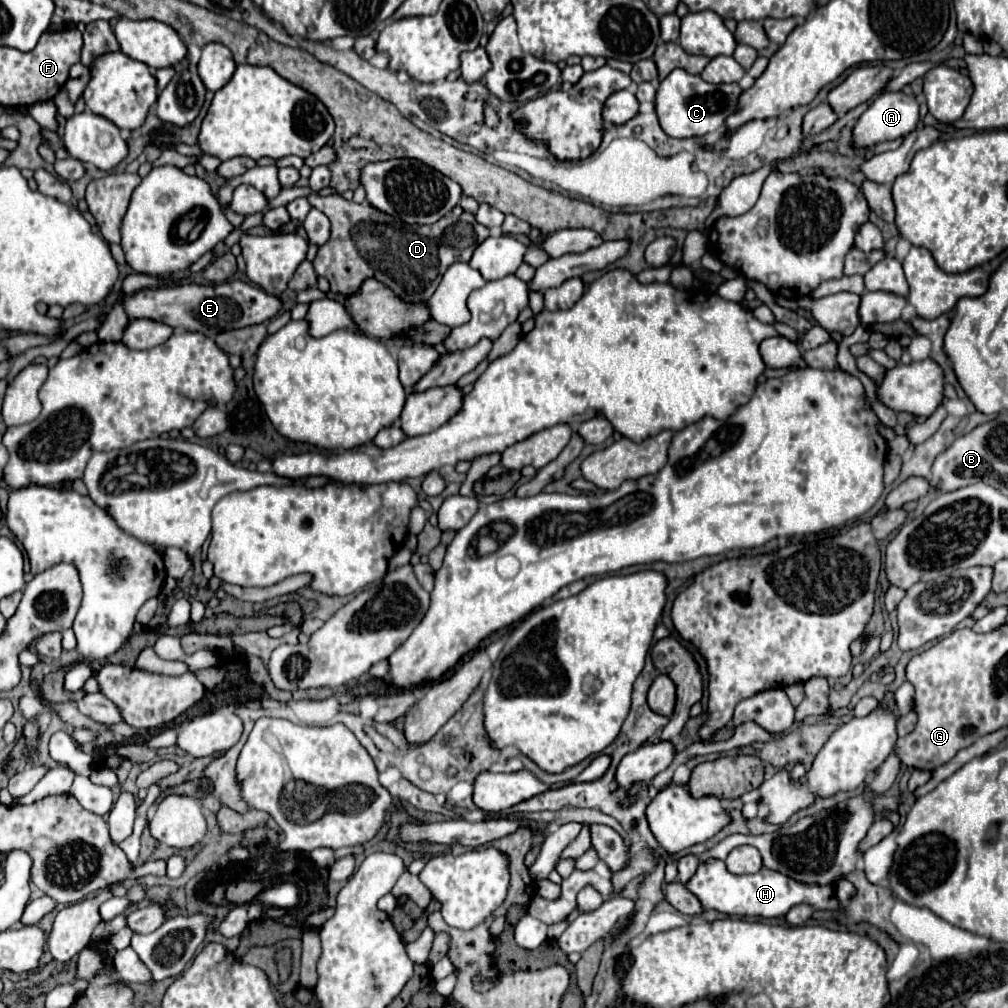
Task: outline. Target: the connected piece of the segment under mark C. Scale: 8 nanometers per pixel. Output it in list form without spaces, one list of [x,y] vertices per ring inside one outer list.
[[[677,68],[659,84],[655,110],[665,134],[671,138],[695,138],[723,126],[725,118],[739,110],[741,94],[743,88],[739,84],[707,84],[701,76],[693,76]]]

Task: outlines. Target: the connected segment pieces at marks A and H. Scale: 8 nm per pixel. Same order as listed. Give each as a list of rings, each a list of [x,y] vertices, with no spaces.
[[[885,92],[861,114],[853,128],[857,148],[907,136],[919,124],[919,104],[905,92]]]
[[[711,858],[697,866],[697,872],[689,878],[685,888],[697,896],[705,910],[717,910],[729,916],[761,916],[761,918],[781,918],[797,904],[811,904],[817,910],[837,910],[839,902],[833,894],[833,886],[817,886],[817,884],[801,884],[781,872],[761,868],[755,874],[735,876],[727,870],[723,860]]]

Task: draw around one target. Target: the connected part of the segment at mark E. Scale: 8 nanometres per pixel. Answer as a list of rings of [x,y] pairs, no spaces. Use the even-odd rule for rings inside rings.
[[[229,280],[223,284],[175,284],[175,286],[163,286],[163,288],[147,288],[139,290],[133,296],[123,300],[123,310],[129,320],[155,320],[161,324],[167,324],[171,328],[185,328],[189,332],[201,332],[207,338],[215,338],[219,332],[225,330],[237,330],[253,324],[261,324],[265,320],[271,320],[281,308],[281,302],[277,296],[267,294],[265,290],[245,284],[241,280]]]

